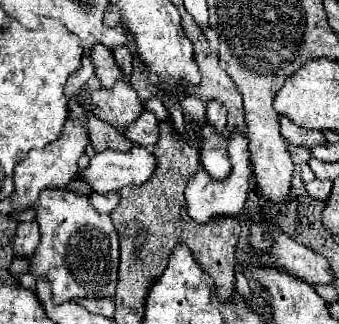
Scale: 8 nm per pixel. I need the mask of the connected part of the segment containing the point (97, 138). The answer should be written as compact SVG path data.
M94 115L88 117L88 133L90 133L90 143L96 153L106 151L106 149L128 151L132 147L132 141L128 141L118 129L114 129L110 123Z

